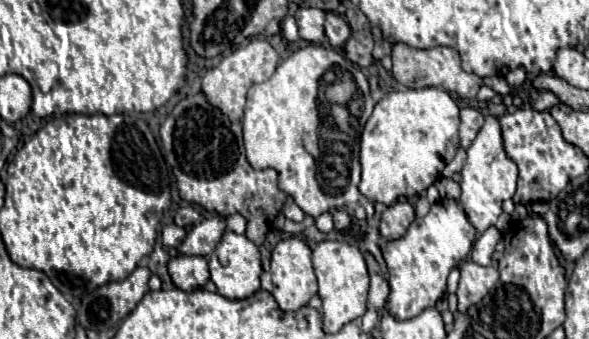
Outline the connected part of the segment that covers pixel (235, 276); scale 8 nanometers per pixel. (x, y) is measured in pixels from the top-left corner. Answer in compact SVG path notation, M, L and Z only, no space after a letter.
M224 232L216 250L208 256L208 266L210 266L212 282L218 288L218 294L222 294L226 298L240 300L240 298L252 296L256 290L260 290L260 274L262 274L260 252L258 252L256 244L250 242L244 234Z

